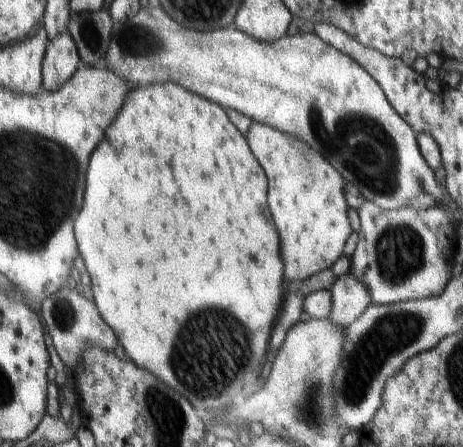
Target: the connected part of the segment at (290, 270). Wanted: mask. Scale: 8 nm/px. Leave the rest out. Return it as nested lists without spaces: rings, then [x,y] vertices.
[[[253,122],[245,139],[267,178],[268,205],[279,235],[283,277],[287,282],[300,283],[318,272],[330,269],[343,255],[347,239],[353,233],[347,216],[349,206],[343,191],[346,181],[318,152],[268,125]]]

